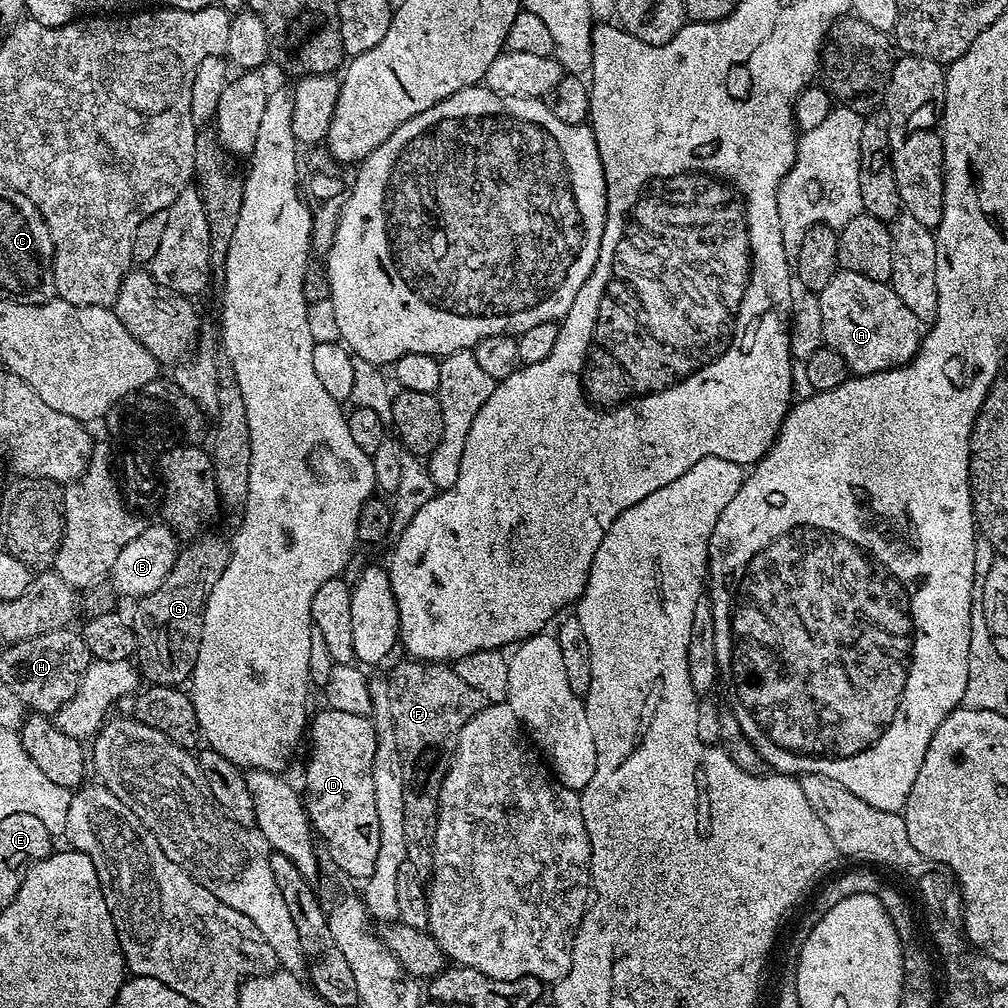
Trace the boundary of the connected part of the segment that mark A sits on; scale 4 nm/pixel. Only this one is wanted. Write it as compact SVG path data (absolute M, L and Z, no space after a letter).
M838 270L818 294L822 306L822 334L827 347L846 358L849 373L869 376L910 364L920 350L922 321L898 298L891 283L874 282Z

